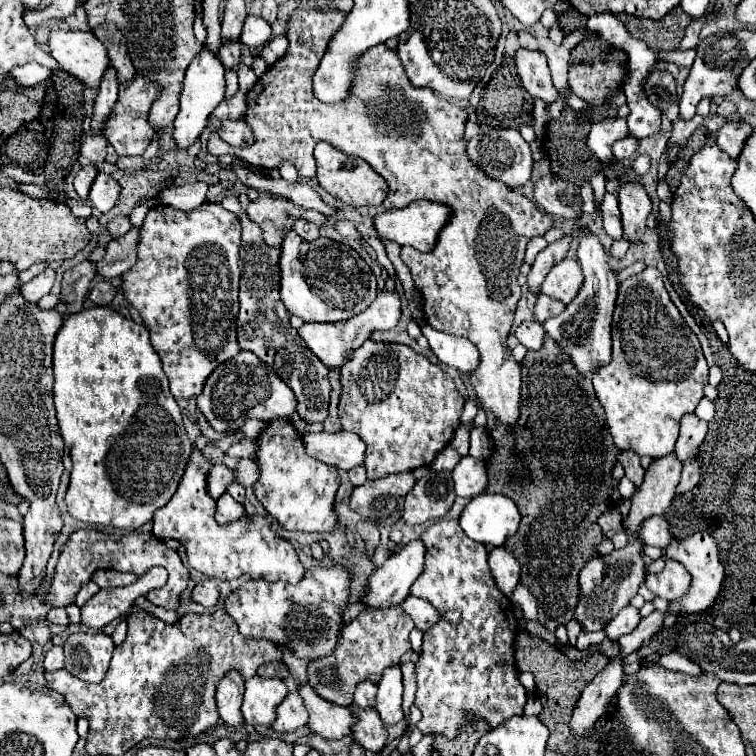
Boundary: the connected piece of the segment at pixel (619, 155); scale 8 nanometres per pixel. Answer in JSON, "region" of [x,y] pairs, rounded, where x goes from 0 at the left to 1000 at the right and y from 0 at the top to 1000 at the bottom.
{"region":[[[831,179],[831,181],[825,181],[810,192],[810,202],[815,210],[831,210],[831,208],[841,205],[841,194],[844,194],[844,184]]]}

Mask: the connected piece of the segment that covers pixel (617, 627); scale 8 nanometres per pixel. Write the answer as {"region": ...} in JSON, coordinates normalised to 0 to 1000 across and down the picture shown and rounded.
{"region":[[[825,803],[804,827],[802,827],[802,843],[804,845],[810,845],[810,848],[817,848],[823,840],[828,840],[828,837],[833,837],[833,835],[839,835],[839,829],[847,824],[847,811],[844,811],[844,806],[839,806],[839,803]]]}

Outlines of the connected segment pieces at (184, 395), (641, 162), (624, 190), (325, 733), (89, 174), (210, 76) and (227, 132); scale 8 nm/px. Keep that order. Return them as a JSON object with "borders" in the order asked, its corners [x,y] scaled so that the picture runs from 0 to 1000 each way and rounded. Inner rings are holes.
{"borders":[[[[267,269],[254,279],[238,279],[222,271],[198,276],[185,306],[183,345],[161,364],[167,398],[185,414],[198,435],[198,454],[214,475],[214,488],[225,504],[225,520],[233,528],[249,528],[267,520],[272,499],[296,478],[317,467],[312,448],[315,419],[315,340],[317,340],[317,292],[310,282],[286,269]]],[[[844,205],[844,208],[836,213],[836,226],[839,226],[839,231],[849,234],[849,231],[857,229],[857,224],[860,224],[860,208],[857,208],[857,205]]],[[[847,237],[831,239],[820,247],[820,279],[825,292],[825,313],[844,319],[854,303],[854,287],[862,279],[860,261]]],[[[397,903],[394,917],[402,925],[405,940],[410,946],[407,962],[418,972],[431,978],[452,978],[455,972],[463,972],[468,948],[460,935],[447,935],[442,930],[434,930],[431,925],[421,922],[421,917],[415,917],[415,911],[410,911],[407,903]]],[[[114,218],[114,221],[108,221],[103,226],[103,231],[98,237],[98,250],[101,250],[101,255],[103,255],[106,263],[116,261],[116,253],[119,253],[119,245],[122,245],[127,229],[130,229],[130,224],[124,218]]],[[[270,60],[267,67],[262,70],[262,75],[257,75],[257,81],[249,86],[246,99],[243,99],[238,147],[230,157],[230,173],[228,173],[228,181],[235,194],[251,194],[265,181],[265,176],[272,168],[275,155],[291,139],[294,131],[296,131],[296,86],[294,86],[291,75],[286,70],[280,70],[278,65],[272,65],[272,60]]],[[[315,155],[315,157],[294,157],[288,179],[299,189],[304,189],[307,194],[328,194],[336,187],[336,176],[325,165],[325,160],[320,160],[320,155]]]]}

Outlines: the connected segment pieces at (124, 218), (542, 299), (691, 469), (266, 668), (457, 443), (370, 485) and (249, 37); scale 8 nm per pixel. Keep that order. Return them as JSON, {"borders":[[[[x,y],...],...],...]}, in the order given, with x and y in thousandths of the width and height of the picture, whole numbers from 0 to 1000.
{"borders":[[[[156,284],[156,287],[151,287],[146,295],[143,295],[143,306],[146,306],[146,311],[153,316],[153,313],[161,313],[164,308],[169,308],[175,303],[175,298],[172,298],[172,287],[169,284]]],[[[714,390],[714,393],[709,396],[709,406],[706,406],[706,422],[709,422],[712,427],[720,427],[725,419],[741,417],[746,406],[749,406],[749,403],[746,403],[743,398],[733,398],[733,396],[722,393],[722,390]]],[[[921,607],[907,610],[905,620],[902,620],[902,634],[899,634],[897,644],[894,644],[894,652],[902,655],[902,652],[913,649],[923,639],[923,634],[926,634],[926,615],[923,615],[923,610]]],[[[354,877],[354,880],[347,880],[341,885],[341,893],[344,896],[368,896],[368,898],[378,898],[384,893],[381,882],[373,880],[373,877]]],[[[606,565],[603,573],[601,573],[601,581],[595,583],[595,589],[601,589],[601,594],[603,594],[608,602],[619,602],[619,591],[622,591],[622,586],[619,586],[619,573],[622,573],[622,567]]],[[[545,626],[513,628],[505,634],[487,634],[481,642],[468,644],[463,655],[463,673],[497,689],[500,694],[521,694],[532,684],[534,657],[548,644]]],[[[325,22],[317,54],[331,65],[341,65],[357,52],[357,33],[347,22]]]]}

